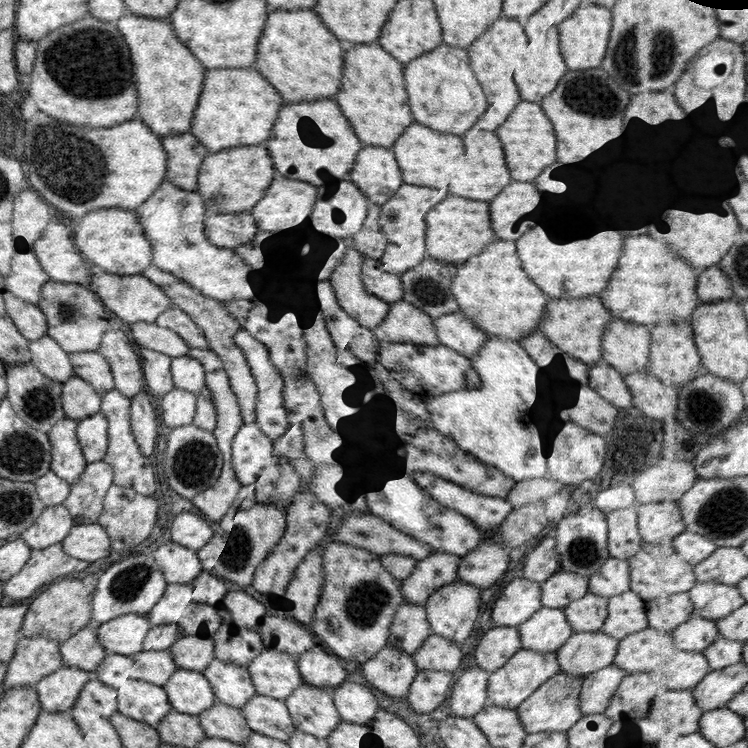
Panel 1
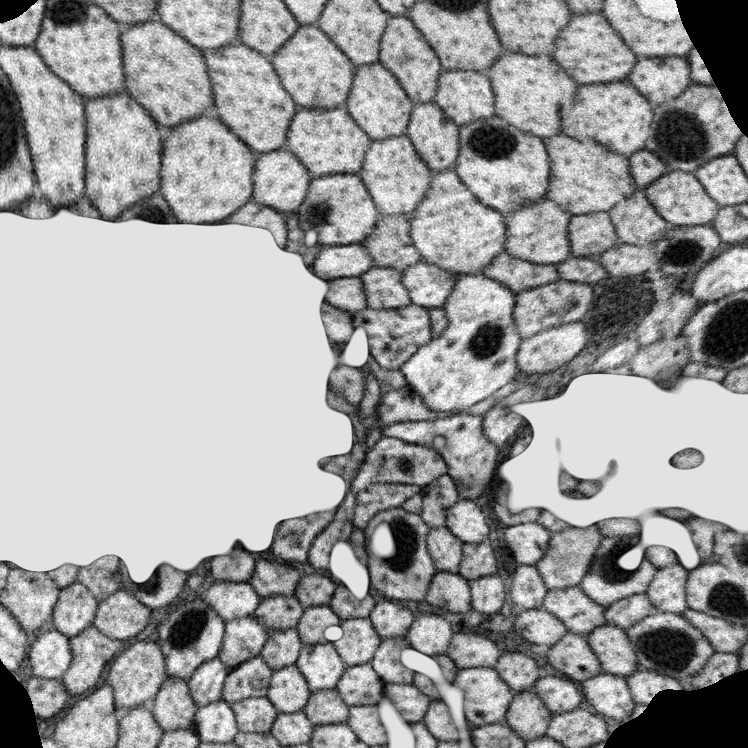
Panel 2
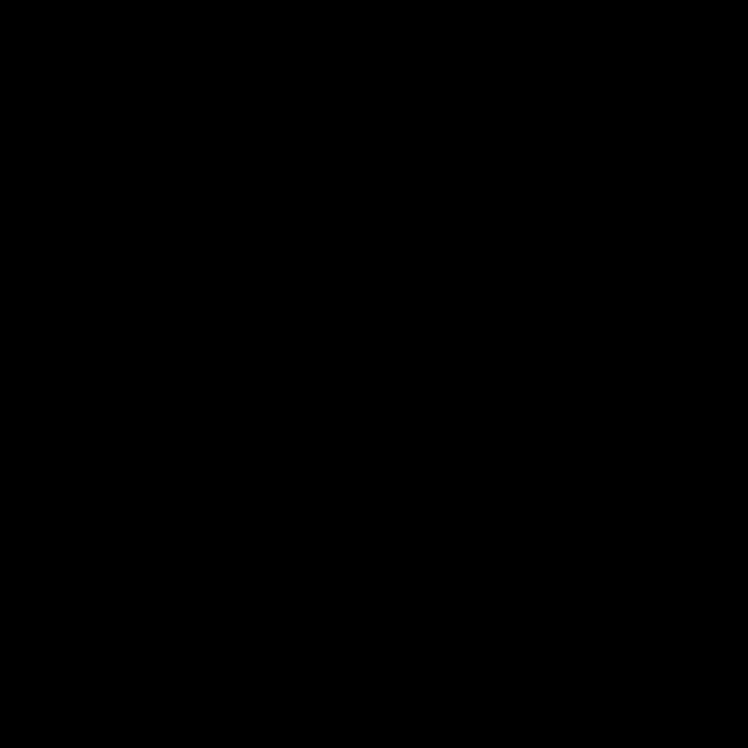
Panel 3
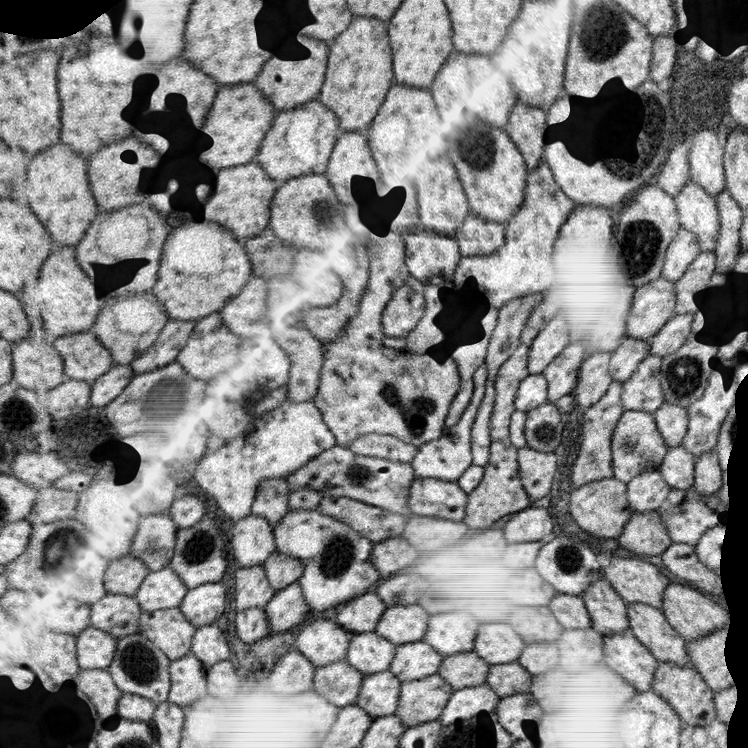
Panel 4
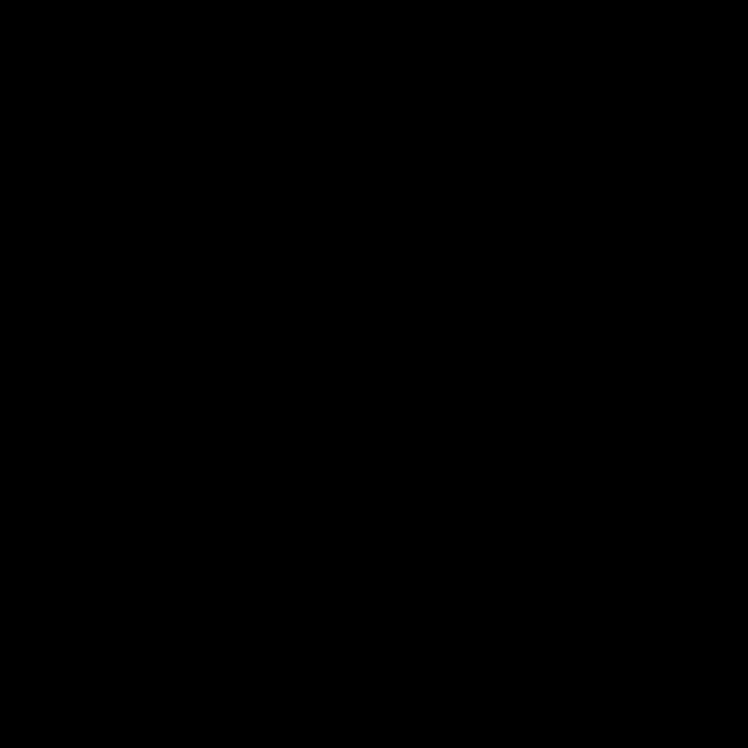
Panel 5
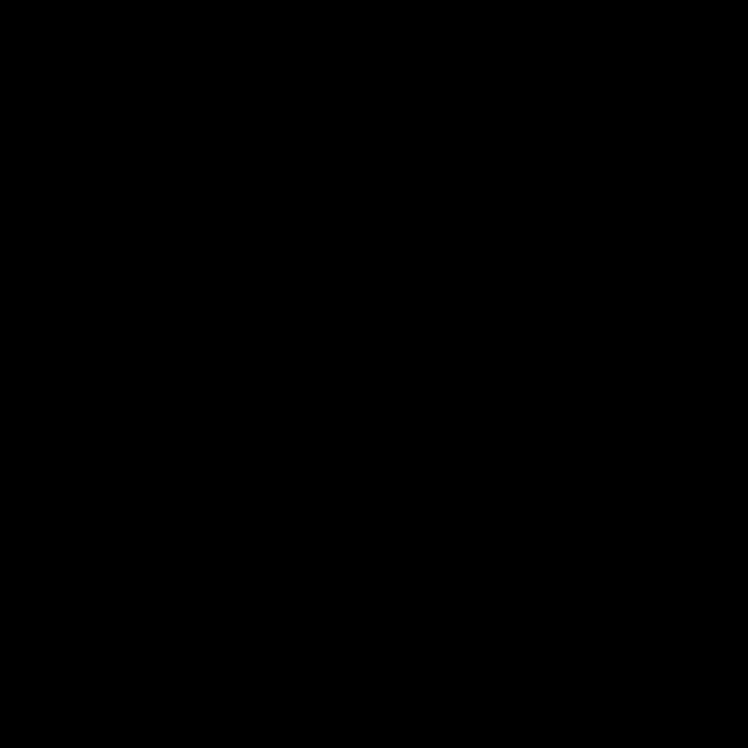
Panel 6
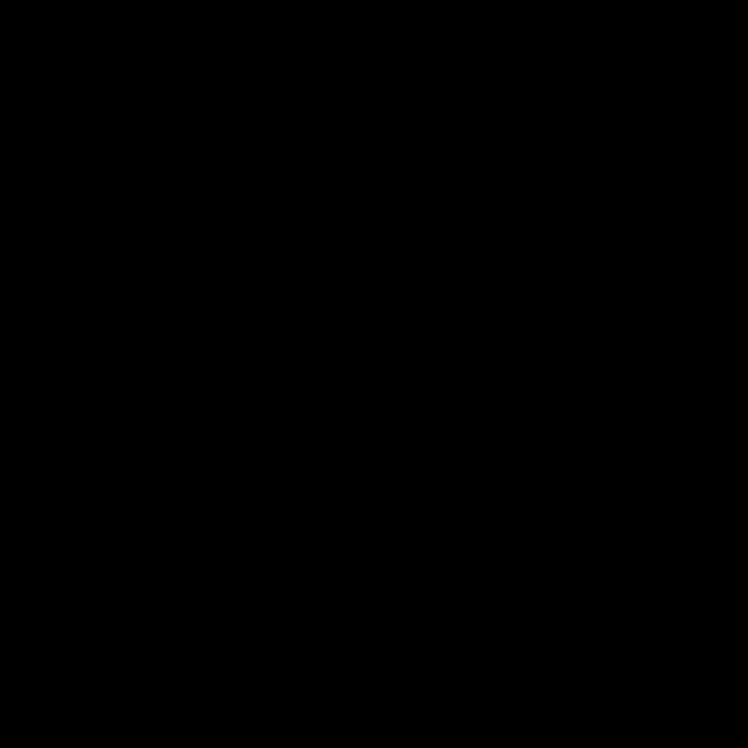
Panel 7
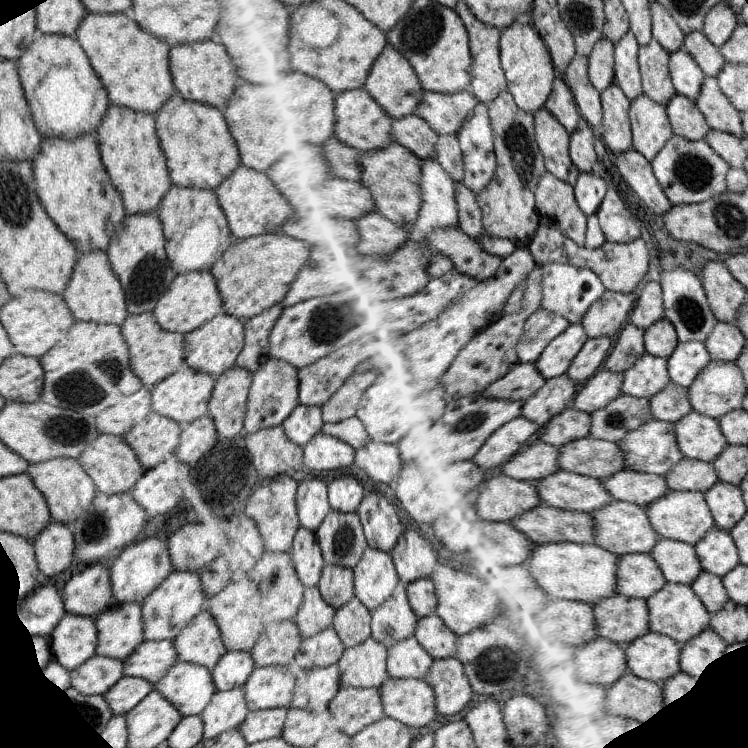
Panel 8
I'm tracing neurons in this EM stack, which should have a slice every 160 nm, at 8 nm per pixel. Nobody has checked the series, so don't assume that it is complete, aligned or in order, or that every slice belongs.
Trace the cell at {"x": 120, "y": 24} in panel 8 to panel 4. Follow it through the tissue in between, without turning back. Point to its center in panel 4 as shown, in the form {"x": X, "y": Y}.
{"x": 224, "y": 13}

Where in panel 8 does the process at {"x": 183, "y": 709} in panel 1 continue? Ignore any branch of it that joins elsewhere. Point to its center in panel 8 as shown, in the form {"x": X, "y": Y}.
{"x": 702, "y": 436}

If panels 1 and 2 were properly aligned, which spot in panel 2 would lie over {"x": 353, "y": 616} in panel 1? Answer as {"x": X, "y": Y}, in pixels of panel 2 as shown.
{"x": 400, "y": 565}

